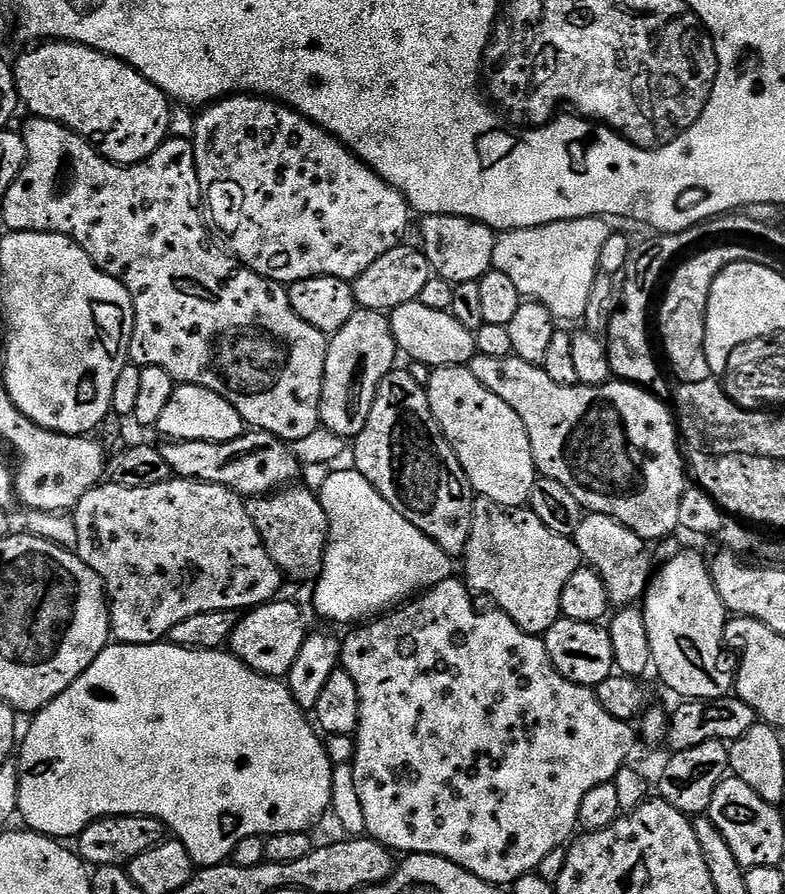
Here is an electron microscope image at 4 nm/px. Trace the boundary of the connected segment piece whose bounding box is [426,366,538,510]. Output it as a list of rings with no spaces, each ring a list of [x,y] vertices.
[[[468,366],[435,369],[428,377],[426,391],[430,410],[450,442],[473,493],[484,496],[480,498],[487,503],[509,510],[525,507],[538,473],[522,418],[498,394],[482,386]]]

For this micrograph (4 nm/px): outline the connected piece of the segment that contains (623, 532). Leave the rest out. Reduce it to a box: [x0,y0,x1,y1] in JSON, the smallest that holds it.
[575,514,649,606]

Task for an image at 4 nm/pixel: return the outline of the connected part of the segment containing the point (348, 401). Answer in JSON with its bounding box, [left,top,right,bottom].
[320,307,398,438]

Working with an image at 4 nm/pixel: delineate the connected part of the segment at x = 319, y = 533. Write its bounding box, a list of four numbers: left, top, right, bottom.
[247,486,328,577]

